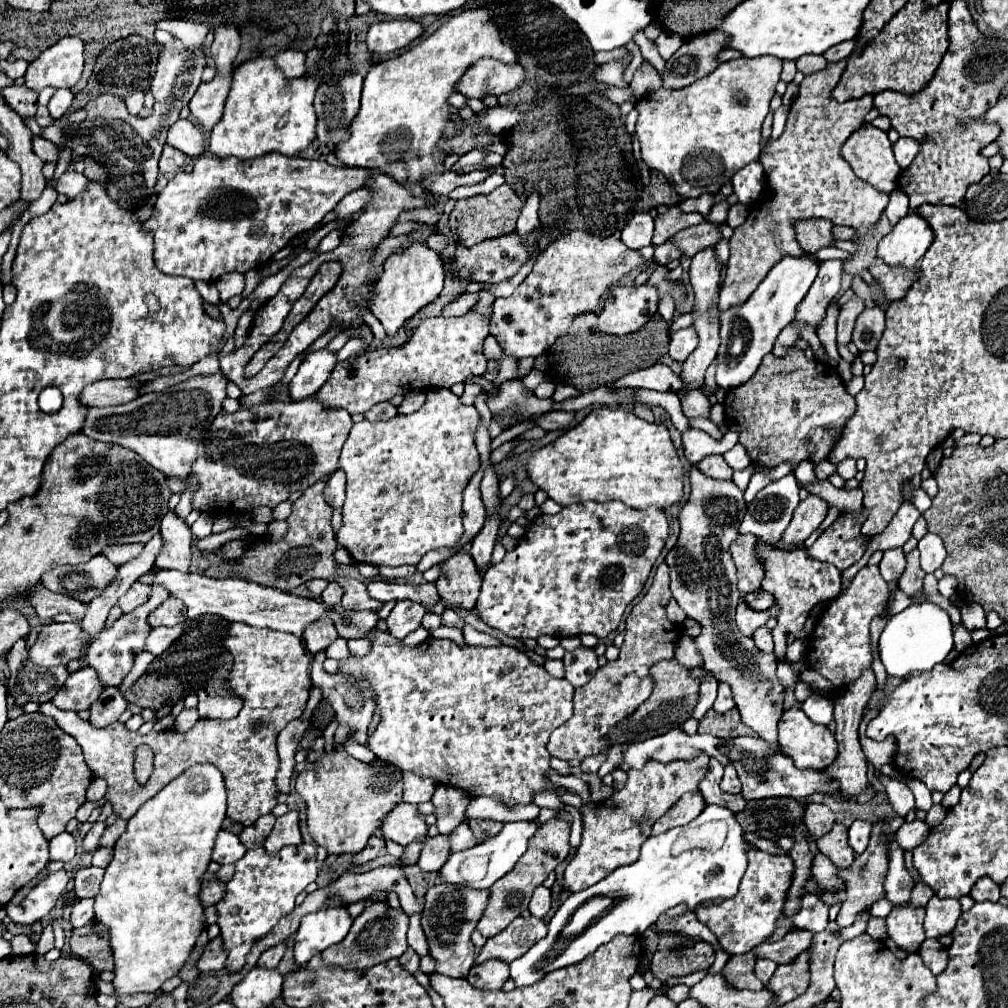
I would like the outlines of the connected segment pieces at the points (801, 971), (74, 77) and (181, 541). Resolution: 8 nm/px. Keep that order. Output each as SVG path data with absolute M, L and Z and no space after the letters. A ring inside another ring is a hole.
M804 950L796 956L794 962L778 966L772 980L766 984L776 992L776 1006L782 1006L794 998L798 998L810 984L810 952Z
M62 38L44 50L26 70L26 86L42 90L44 86L72 88L84 70L84 42L80 38Z
M168 512L162 518L160 532L164 538L164 548L156 558L156 566L162 570L190 572L192 564L192 532L174 512Z

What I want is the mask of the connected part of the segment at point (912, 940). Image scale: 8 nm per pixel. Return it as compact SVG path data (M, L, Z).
M914 904L894 906L892 912L886 916L888 936L906 952L918 952L920 944L924 942L924 908Z

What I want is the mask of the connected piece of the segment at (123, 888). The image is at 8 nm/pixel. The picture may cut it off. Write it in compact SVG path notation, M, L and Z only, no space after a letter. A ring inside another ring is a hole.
M214 764L190 766L164 790L150 798L130 820L124 834L114 844L114 858L106 868L100 892L94 902L96 920L110 932L114 952L114 988L118 994L156 992L162 982L176 976L188 960L192 946L202 932L204 908L198 900L200 876L206 872L212 844L226 816L226 786Z

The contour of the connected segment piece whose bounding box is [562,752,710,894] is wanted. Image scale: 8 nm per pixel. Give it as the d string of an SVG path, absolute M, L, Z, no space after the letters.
M700 752L692 760L674 760L668 764L650 760L642 770L628 770L628 780L622 786L614 786L614 794L598 804L582 804L582 840L572 860L568 862L562 878L562 890L574 894L590 888L596 880L608 876L620 866L638 860L642 842L650 836L652 824L664 816L686 792L698 792L700 780L708 772L708 756Z

